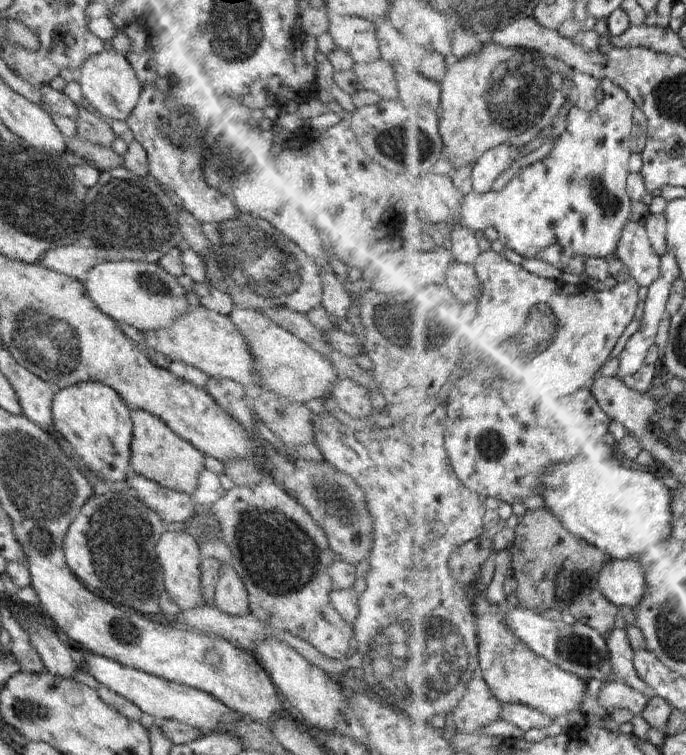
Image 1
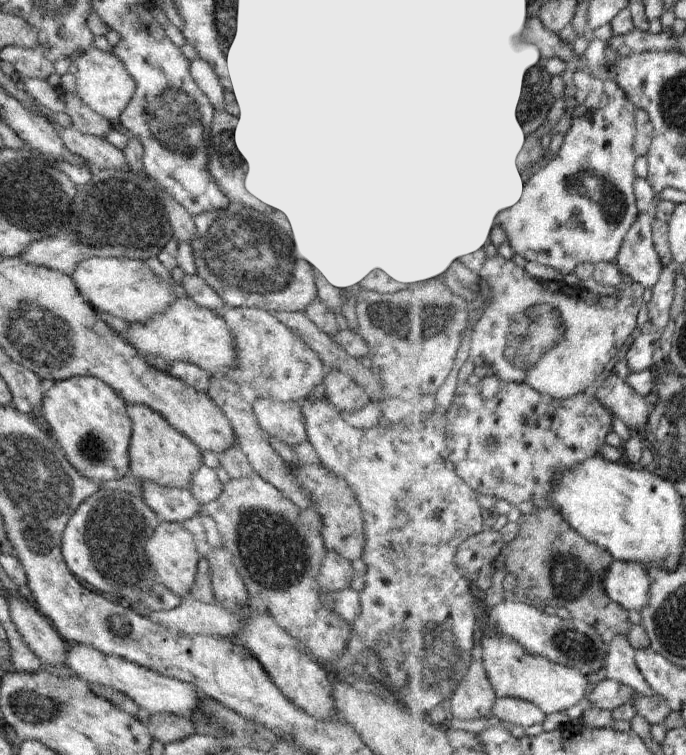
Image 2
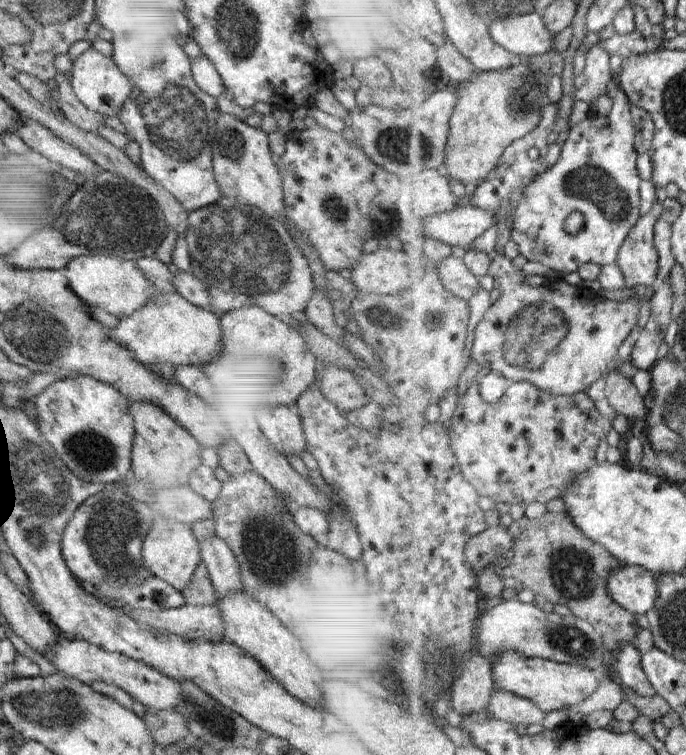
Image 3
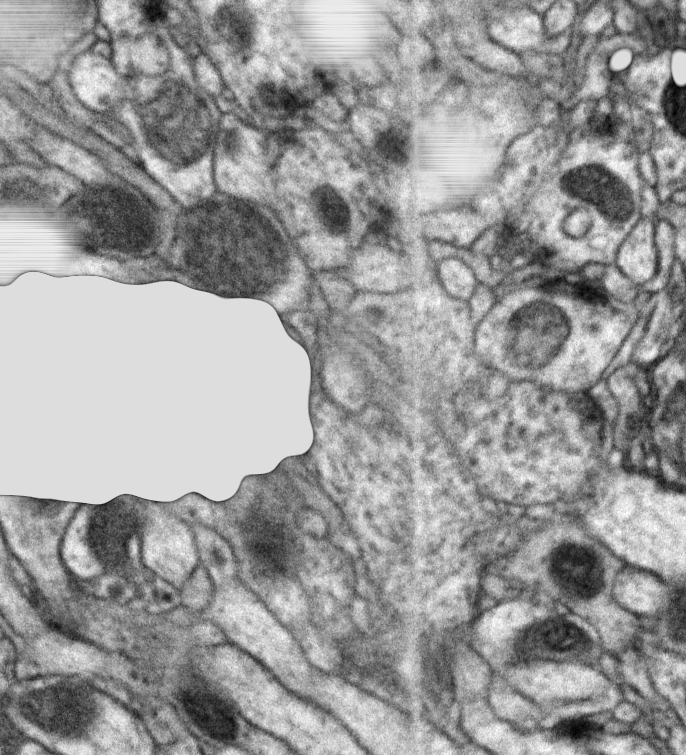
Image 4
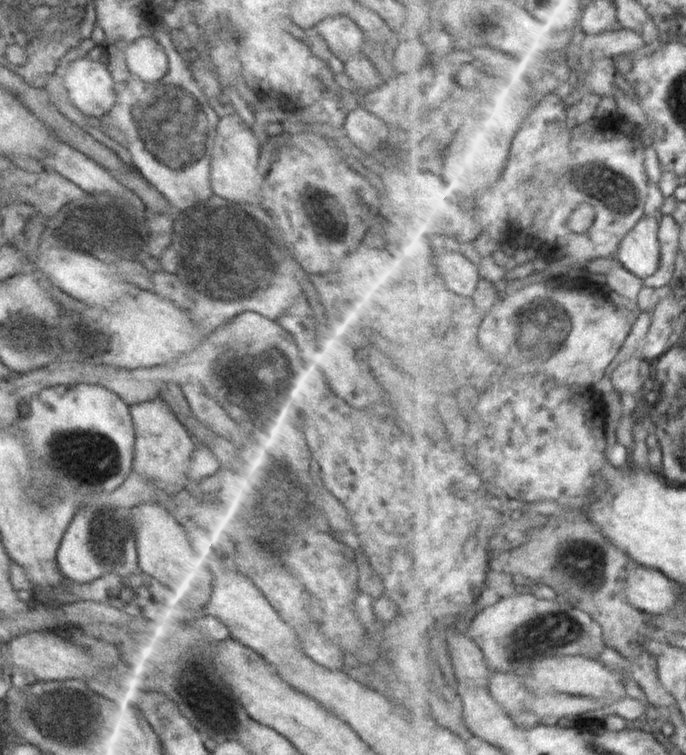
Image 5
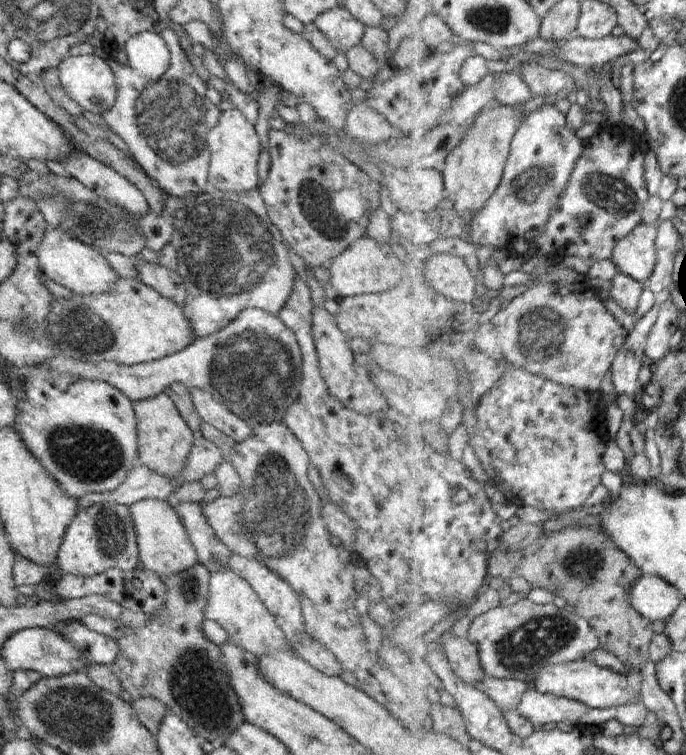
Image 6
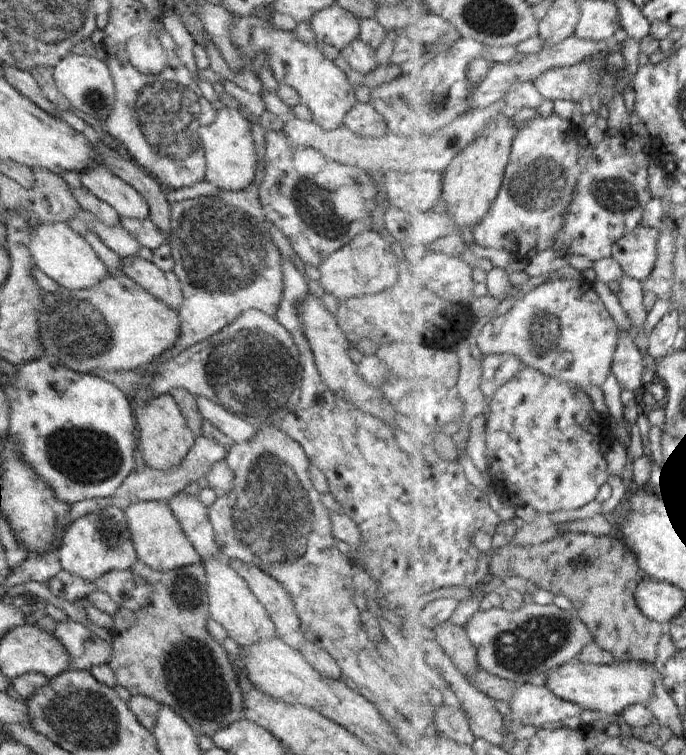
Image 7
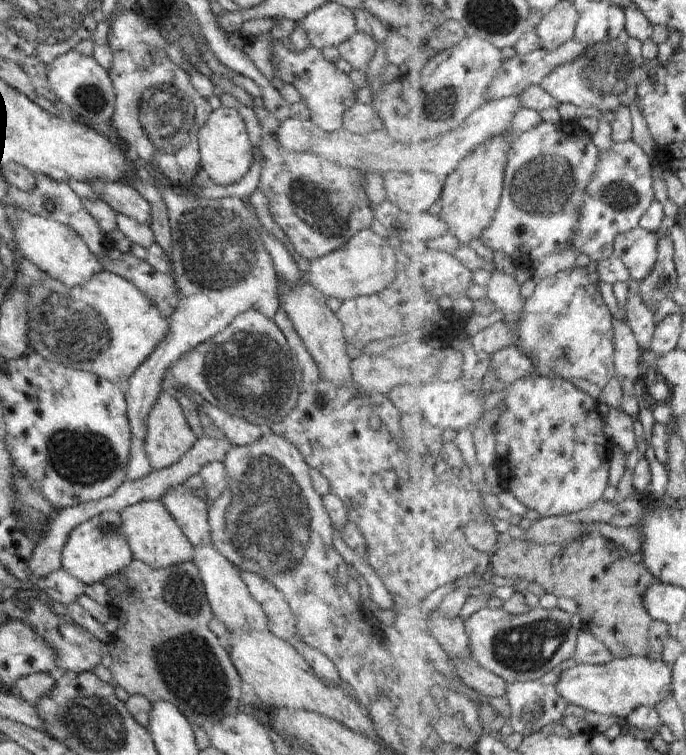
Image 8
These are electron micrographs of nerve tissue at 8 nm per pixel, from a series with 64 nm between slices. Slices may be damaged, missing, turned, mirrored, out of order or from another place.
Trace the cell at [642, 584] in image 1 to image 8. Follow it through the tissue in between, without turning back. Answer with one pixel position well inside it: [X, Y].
[669, 603]

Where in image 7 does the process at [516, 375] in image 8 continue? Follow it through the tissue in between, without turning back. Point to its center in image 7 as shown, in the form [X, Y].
[498, 370]

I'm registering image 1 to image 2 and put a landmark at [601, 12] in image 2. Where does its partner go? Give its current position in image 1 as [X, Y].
[598, 9]

